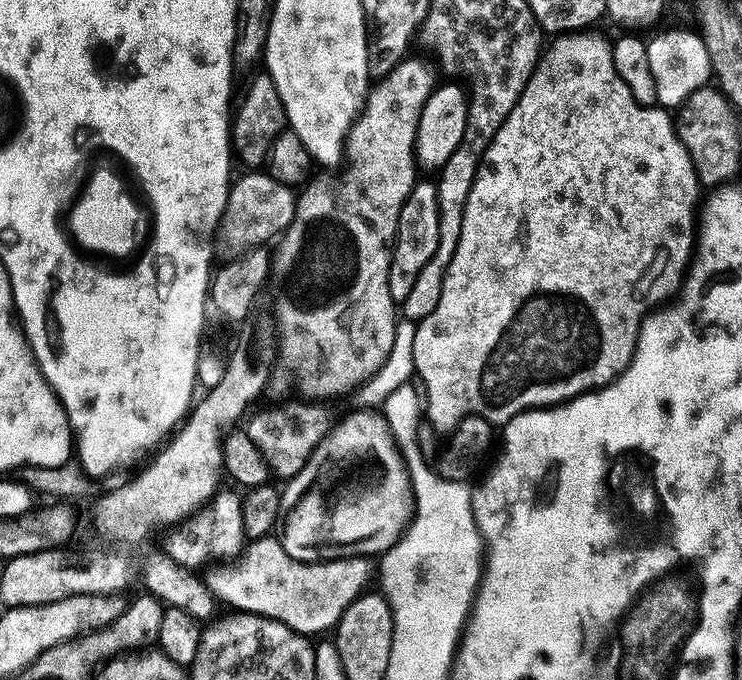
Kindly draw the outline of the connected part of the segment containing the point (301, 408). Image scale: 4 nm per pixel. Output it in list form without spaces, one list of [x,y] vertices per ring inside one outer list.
[[[308,403],[312,404],[280,404],[277,408],[268,408],[265,412],[258,413],[249,424],[246,424],[246,431],[249,438],[254,442],[254,446],[258,446],[262,458],[268,463],[269,473],[271,473],[273,477],[281,476],[281,481],[284,482],[297,476],[302,470],[302,466],[306,466],[310,454],[320,445],[320,439],[328,433],[330,427],[327,410],[319,408],[319,406],[316,405],[319,403]]]

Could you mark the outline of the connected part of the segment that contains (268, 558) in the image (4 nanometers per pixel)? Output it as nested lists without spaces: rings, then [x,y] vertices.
[[[261,538],[253,540],[235,557],[234,562],[217,563],[216,569],[206,576],[206,583],[212,595],[221,605],[241,612],[253,612],[259,616],[269,616],[296,632],[313,634],[335,629],[342,614],[365,591],[364,583],[368,580],[368,564],[360,556],[349,554],[334,560],[313,560],[305,562],[290,558],[279,539]]]

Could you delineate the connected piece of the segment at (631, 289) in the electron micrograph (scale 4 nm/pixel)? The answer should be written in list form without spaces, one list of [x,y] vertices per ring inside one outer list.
[[[581,30],[560,34],[553,40],[556,41],[549,48],[547,45],[546,51],[540,57],[540,63],[536,65],[532,77],[526,82],[514,110],[510,110],[506,122],[502,122],[498,134],[494,134],[482,162],[478,166],[478,174],[474,178],[474,186],[470,186],[470,198],[466,198],[466,210],[462,214],[462,234],[458,238],[458,250],[454,250],[454,258],[450,262],[442,282],[442,298],[438,298],[438,306],[434,306],[434,311],[426,314],[426,318],[416,325],[416,333],[414,334],[415,375],[418,380],[419,378],[421,380],[419,380],[419,383],[422,385],[422,400],[426,405],[427,423],[429,420],[440,432],[448,432],[451,428],[459,429],[462,421],[467,416],[480,416],[493,426],[503,426],[520,412],[562,404],[573,400],[575,396],[583,396],[586,392],[611,384],[621,372],[627,370],[628,364],[632,361],[632,355],[637,352],[636,339],[640,333],[640,323],[644,321],[649,312],[653,311],[654,306],[663,305],[665,301],[679,293],[684,283],[686,269],[692,259],[694,251],[694,213],[698,208],[698,196],[696,200],[698,181],[696,171],[690,162],[690,154],[686,154],[686,146],[682,146],[682,142],[676,137],[676,126],[673,117],[659,106],[639,104],[634,98],[634,94],[630,94],[630,90],[626,90],[626,82],[622,82],[622,78],[618,78],[618,70],[614,70],[612,45],[607,39],[604,41],[596,33],[596,30]]]

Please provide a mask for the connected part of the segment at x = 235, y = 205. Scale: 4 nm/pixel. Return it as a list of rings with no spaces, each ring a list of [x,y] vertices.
[[[264,172],[243,174],[240,180],[235,179],[229,187],[223,215],[214,237],[213,253],[221,263],[228,263],[252,248],[269,243],[269,238],[275,239],[292,223],[296,209],[293,189],[277,182],[274,176]]]

